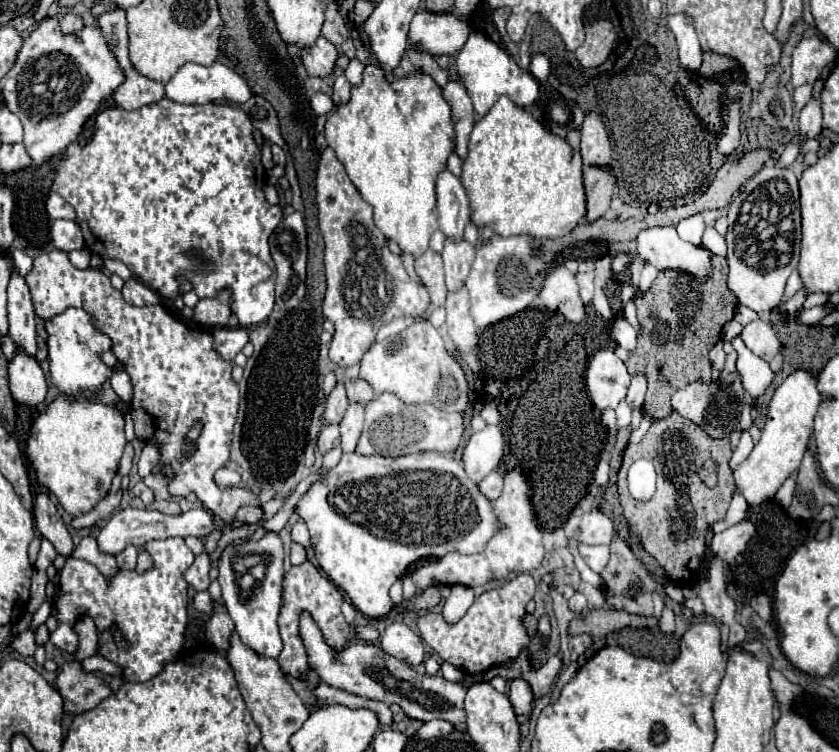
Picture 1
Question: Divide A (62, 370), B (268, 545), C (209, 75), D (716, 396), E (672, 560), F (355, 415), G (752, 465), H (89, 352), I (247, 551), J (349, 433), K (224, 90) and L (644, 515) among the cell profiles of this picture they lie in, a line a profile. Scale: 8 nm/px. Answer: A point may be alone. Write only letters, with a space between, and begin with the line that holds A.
A H
B I
C K
D
E L
F J
G

